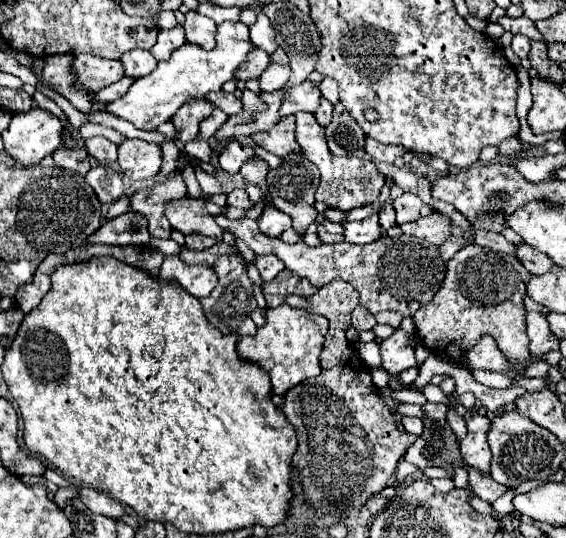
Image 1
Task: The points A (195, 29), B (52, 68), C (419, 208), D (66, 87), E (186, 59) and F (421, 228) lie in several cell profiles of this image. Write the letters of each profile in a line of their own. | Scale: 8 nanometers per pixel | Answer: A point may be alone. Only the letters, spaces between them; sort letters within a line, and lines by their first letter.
A
B D
C
E
F

